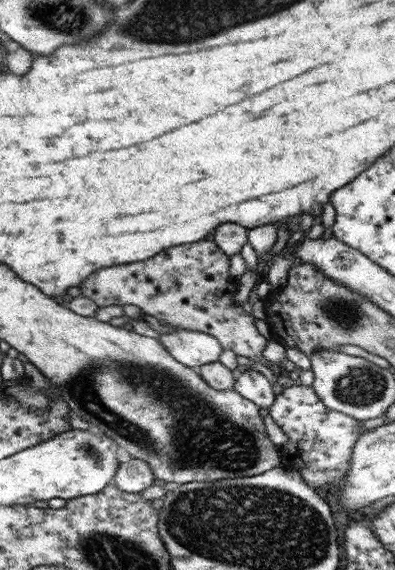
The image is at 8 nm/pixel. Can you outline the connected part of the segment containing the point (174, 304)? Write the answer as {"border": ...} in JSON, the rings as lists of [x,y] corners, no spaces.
{"border":[[[211,238],[176,245],[174,248],[165,249],[157,256],[143,261],[99,269],[95,275],[82,281],[79,288],[82,296],[92,299],[100,307],[137,305],[141,309],[142,315],[152,315],[165,325],[173,325],[181,330],[209,333],[217,338],[223,349],[231,349],[241,361],[251,361],[259,366],[259,363],[268,363],[267,359],[263,357],[263,348],[267,341],[273,339],[273,336],[267,337],[267,333],[259,333],[259,321],[255,321],[255,316],[244,311],[241,305],[235,304],[234,297],[239,291],[239,280],[231,277],[231,273],[229,273],[227,254],[223,253],[222,248]]]}

